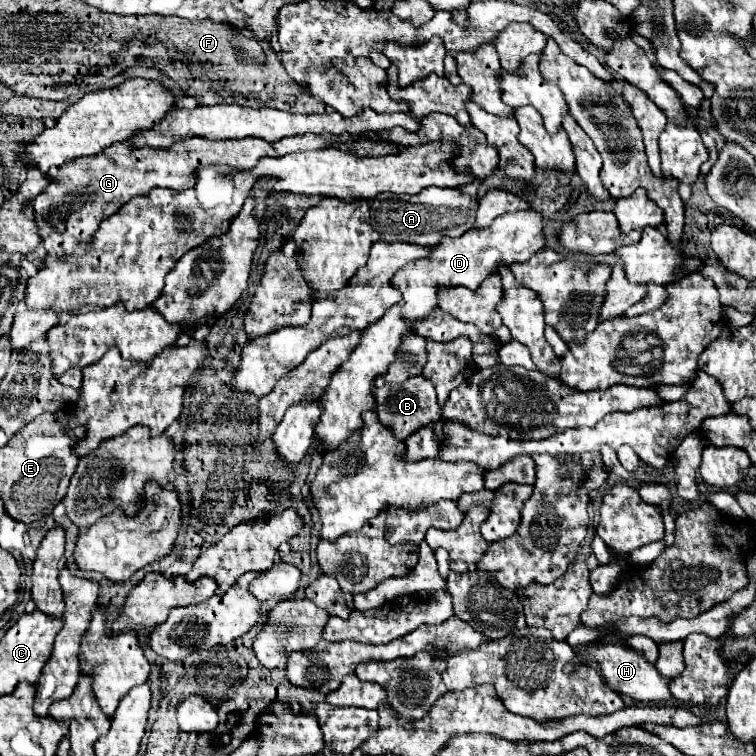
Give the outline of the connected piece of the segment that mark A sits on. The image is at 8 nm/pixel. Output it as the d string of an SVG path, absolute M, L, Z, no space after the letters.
M428 187L418 195L378 195L370 203L370 221L382 241L410 241L438 245L444 237L458 237L474 227L478 197L464 195L460 189Z

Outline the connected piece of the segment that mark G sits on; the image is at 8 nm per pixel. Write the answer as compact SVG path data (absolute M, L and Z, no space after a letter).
M294 135L284 137L276 143L266 143L256 137L246 137L240 141L210 141L202 137L192 137L174 143L172 147L142 147L142 149L130 149L128 141L114 143L112 147L106 147L106 155L110 155L110 163L102 159L102 153L90 155L90 157L78 157L58 167L56 177L50 181L50 187L42 191L42 195L34 197L30 201L30 207L34 207L36 213L36 225L42 241L46 241L46 251L58 255L58 247L66 243L66 237L62 231L66 231L66 223L74 223L74 215L78 215L78 203L86 207L90 203L90 211L98 215L98 223L106 219L106 207L110 207L110 215L114 215L122 205L126 205L136 195L146 195L154 187L166 187L174 191L184 191L194 187L194 171L200 165L230 165L234 169L254 169L258 159L262 157L282 157L296 151L312 151L312 149L324 149L334 147L340 143L346 143L348 135Z

